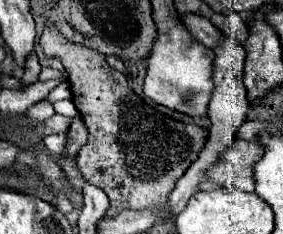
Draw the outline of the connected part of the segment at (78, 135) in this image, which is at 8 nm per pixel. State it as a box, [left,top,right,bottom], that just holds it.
[68,116,88,156]

